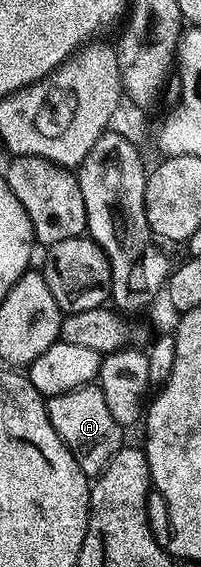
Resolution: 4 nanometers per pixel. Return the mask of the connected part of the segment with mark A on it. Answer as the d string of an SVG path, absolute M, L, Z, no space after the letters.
M98 384L83 385L68 393L46 398L47 414L61 439L69 447L69 451L77 459L81 471L88 479L94 479L102 473L104 467L117 455L117 451L125 444L124 426L113 419L112 412L105 401Z

